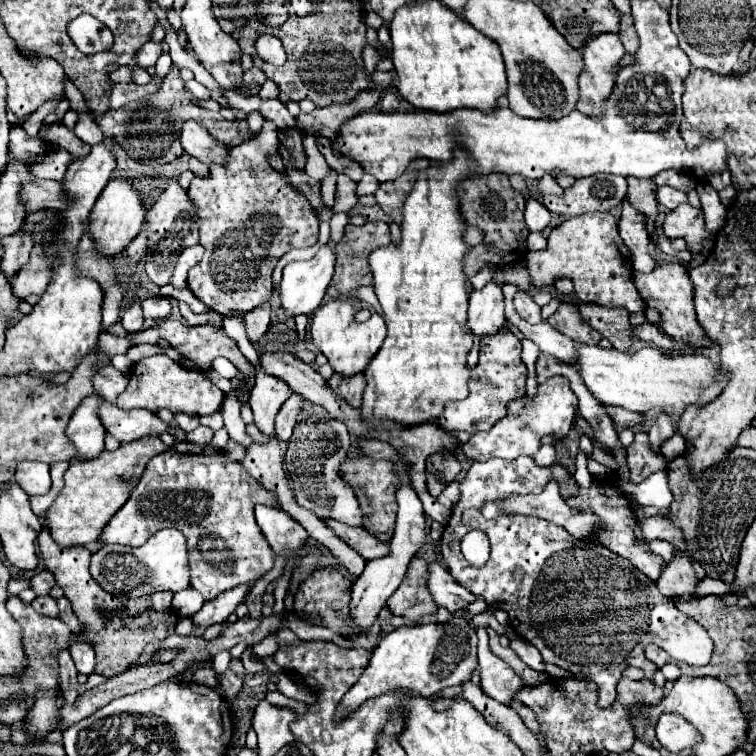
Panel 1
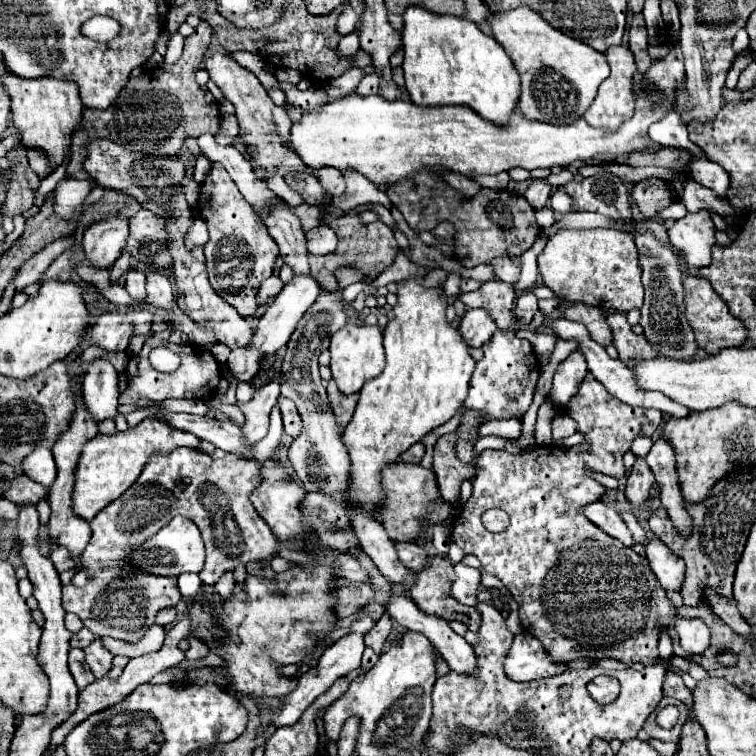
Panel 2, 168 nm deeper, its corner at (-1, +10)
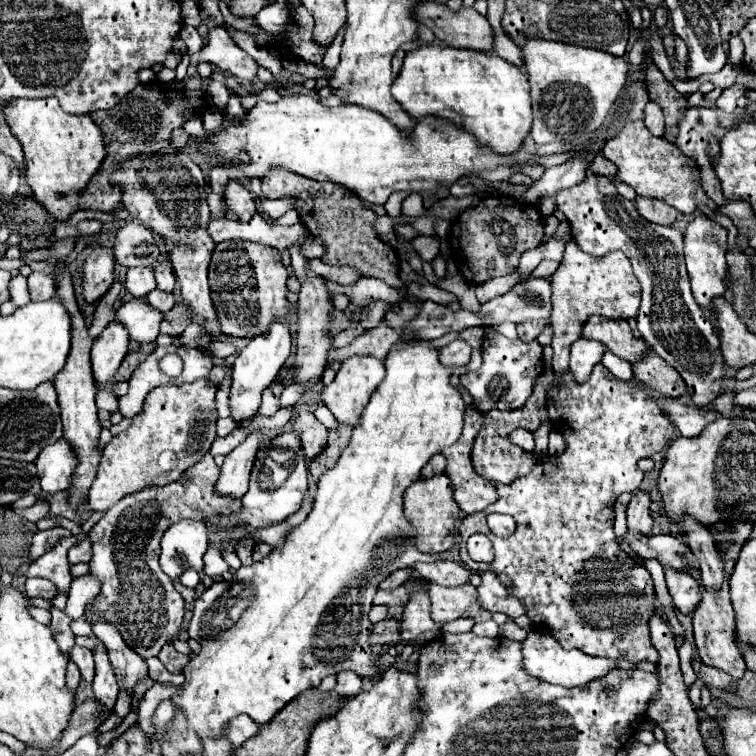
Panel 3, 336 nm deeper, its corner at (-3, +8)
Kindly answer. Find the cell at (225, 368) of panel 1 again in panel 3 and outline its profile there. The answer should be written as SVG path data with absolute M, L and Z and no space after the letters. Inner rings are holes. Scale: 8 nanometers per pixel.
M283 322L271 324L267 334L261 334L249 340L249 344L239 352L233 366L233 384L229 392L229 408L235 424L243 424L245 420L251 420L253 416L257 416L257 410L261 406L261 392L277 378L289 354L291 354L291 334L287 324Z

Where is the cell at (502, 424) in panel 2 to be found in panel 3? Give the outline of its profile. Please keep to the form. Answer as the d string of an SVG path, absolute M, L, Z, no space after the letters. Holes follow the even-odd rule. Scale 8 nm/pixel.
M515 430L515 432L511 432L511 434L509 434L509 440L511 440L513 444L521 446L521 448L527 450L527 452L533 452L533 448L535 448L533 434L529 434L527 430Z

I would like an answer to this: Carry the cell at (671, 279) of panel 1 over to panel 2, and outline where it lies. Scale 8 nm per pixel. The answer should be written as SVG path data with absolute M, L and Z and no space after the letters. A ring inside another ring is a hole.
M685 274L683 276L683 290L685 290L685 316L687 316L689 326L693 328L693 334L695 334L699 348L703 348L707 354L715 354L721 348L741 346L741 342L745 340L745 334L747 334L745 326L741 324L741 320L737 320L735 316L729 314L727 304L715 294L709 280L705 280L701 276Z

